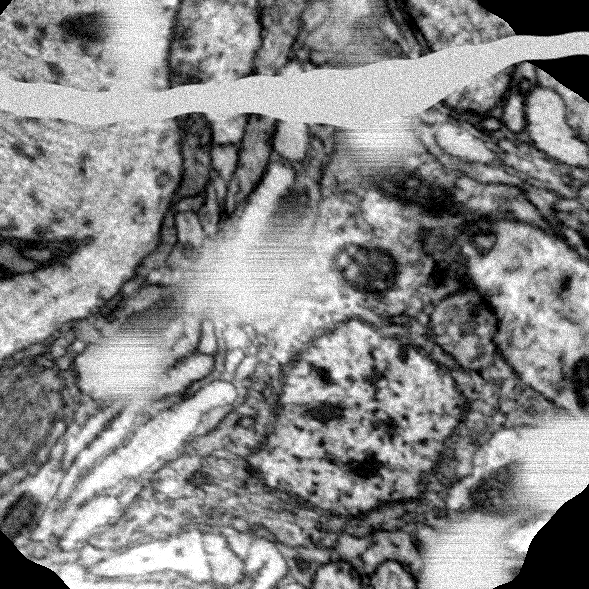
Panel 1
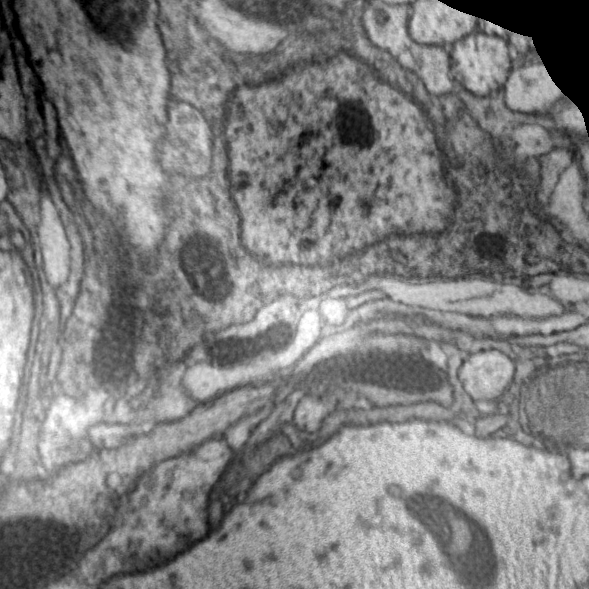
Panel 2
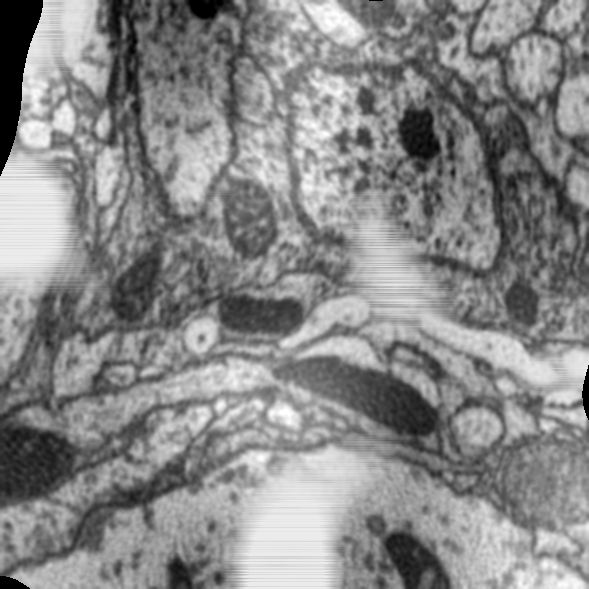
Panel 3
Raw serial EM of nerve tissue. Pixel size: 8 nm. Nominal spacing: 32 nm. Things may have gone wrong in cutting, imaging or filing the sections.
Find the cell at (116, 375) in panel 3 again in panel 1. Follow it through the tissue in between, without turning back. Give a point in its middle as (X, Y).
(315, 12)

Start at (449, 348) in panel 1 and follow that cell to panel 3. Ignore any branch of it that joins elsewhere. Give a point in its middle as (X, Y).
(253, 92)

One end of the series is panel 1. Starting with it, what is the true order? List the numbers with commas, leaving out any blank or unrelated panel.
1, 2, 3

